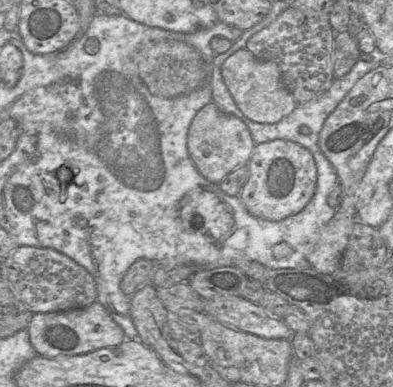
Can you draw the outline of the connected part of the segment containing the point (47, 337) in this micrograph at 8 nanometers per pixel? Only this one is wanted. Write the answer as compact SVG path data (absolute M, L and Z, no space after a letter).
M97 301L81 309L35 313L27 330L30 342L38 355L49 358L82 355L97 349L120 345L126 340L123 329Z

